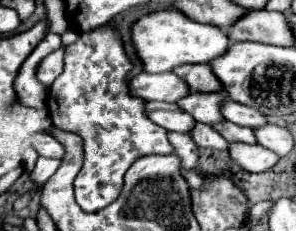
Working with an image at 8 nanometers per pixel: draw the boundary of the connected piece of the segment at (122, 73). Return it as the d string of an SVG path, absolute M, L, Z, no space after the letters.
M93 29L89 33L81 33L79 39L65 47L65 59L63 59L63 73L57 77L57 81L49 87L49 99L47 109L53 119L53 125L71 131L83 137L83 151L85 151L85 163L79 175L75 177L75 201L81 205L83 211L99 211L107 205L111 205L123 187L123 175L133 165L137 157L159 153L169 155L173 153L173 147L167 141L165 129L155 125L145 115L145 101L131 97L127 87L127 73L131 71L131 63L123 51L123 45L113 29Z

